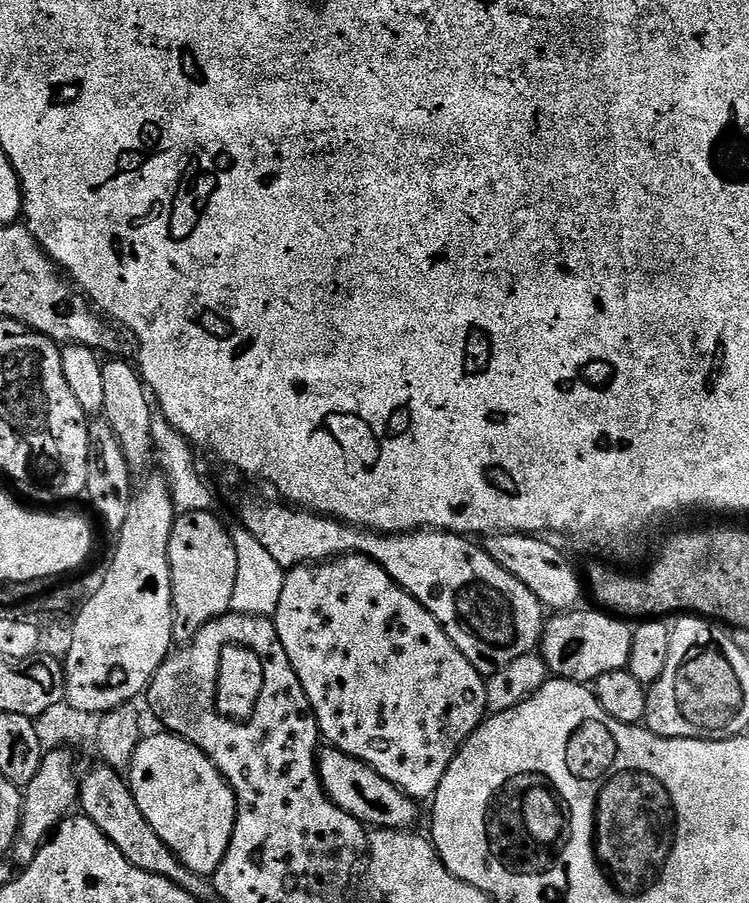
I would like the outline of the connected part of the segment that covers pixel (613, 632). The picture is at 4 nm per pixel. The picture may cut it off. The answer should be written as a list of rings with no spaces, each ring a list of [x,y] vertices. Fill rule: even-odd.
[[[569,610],[553,615],[545,623],[538,652],[543,656],[549,673],[562,680],[588,684],[602,674],[625,671],[630,658],[633,629],[623,619],[603,610],[580,611]]]

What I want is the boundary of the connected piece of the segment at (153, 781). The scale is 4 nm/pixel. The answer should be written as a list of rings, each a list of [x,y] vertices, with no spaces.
[[[159,730],[153,736],[145,735],[141,739],[138,750],[134,750],[132,765],[128,767],[126,779],[128,787],[134,794],[134,802],[138,802],[138,810],[142,810],[142,818],[150,822],[150,830],[170,846],[170,850],[194,874],[210,878],[218,870],[222,858],[226,858],[226,850],[230,846],[230,838],[234,834],[236,821],[236,795],[234,790],[224,781],[224,775],[188,740],[175,736],[170,731]]]

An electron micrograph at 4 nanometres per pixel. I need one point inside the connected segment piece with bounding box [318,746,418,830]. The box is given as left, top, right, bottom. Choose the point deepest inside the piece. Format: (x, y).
(354, 786)

